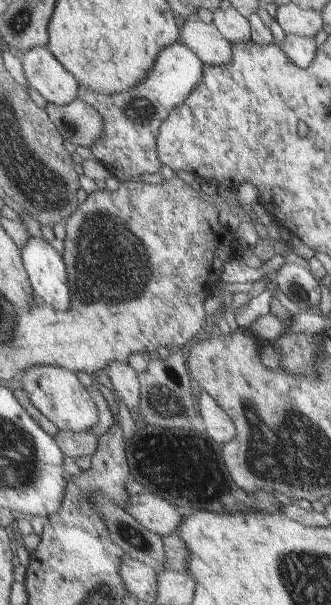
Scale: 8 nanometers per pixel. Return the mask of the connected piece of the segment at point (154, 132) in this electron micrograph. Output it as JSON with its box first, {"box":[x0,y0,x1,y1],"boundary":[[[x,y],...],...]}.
{"box":[78,41,204,179],"boundary":[[[184,41],[174,43],[167,50],[164,50],[156,61],[154,71],[144,79],[144,83],[138,83],[130,91],[116,93],[116,95],[106,95],[106,93],[96,93],[92,89],[81,87],[78,99],[86,101],[102,117],[103,133],[101,138],[91,147],[93,155],[103,163],[106,163],[114,169],[121,177],[133,179],[145,173],[157,173],[162,163],[159,159],[158,140],[161,127],[164,121],[178,108],[182,103],[192,95],[192,91],[200,85],[204,75],[204,61],[192,51]]]}

